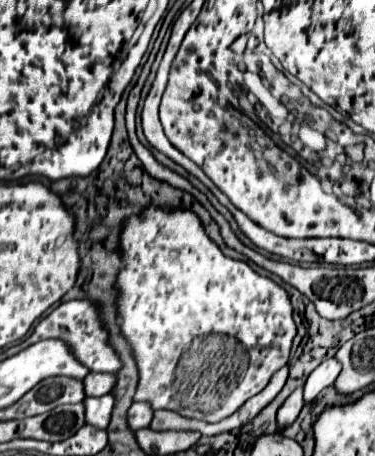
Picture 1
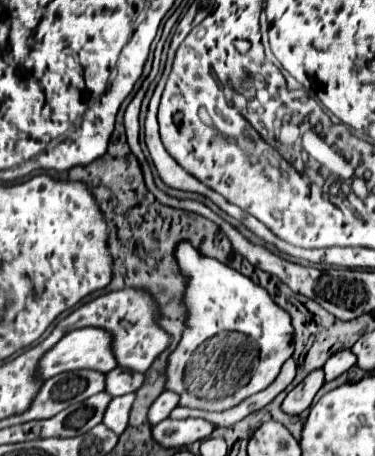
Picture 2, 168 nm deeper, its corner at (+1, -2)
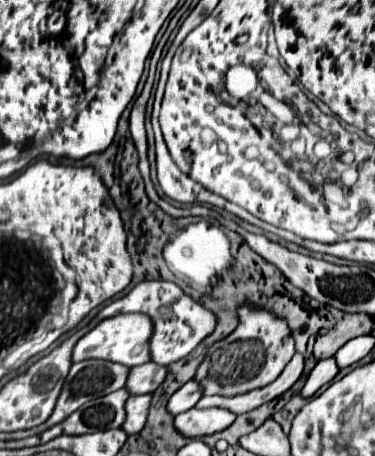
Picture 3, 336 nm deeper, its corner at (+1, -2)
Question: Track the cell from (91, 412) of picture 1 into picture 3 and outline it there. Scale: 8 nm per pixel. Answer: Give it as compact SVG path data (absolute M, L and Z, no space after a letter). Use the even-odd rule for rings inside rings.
M150 394L144 396L130 396L126 402L126 420L122 430L126 434L138 434L144 428L148 406L150 406Z

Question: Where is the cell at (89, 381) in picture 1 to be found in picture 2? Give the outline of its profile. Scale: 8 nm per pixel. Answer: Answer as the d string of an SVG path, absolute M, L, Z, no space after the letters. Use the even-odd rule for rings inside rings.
M114 368L106 374L106 392L112 396L122 396L136 392L144 384L144 374L132 372L128 368Z

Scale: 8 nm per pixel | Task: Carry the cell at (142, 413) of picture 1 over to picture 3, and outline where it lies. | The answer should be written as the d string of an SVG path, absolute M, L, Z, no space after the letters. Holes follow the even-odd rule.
M194 380L186 382L182 388L178 388L170 400L168 400L168 414L180 414L180 412L186 412L190 410L202 396L202 390L198 390L198 386L194 384Z

